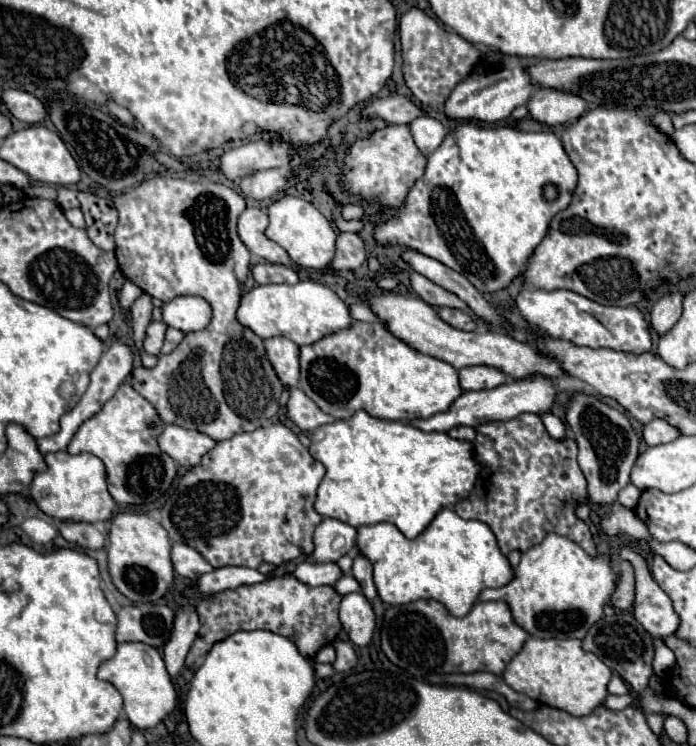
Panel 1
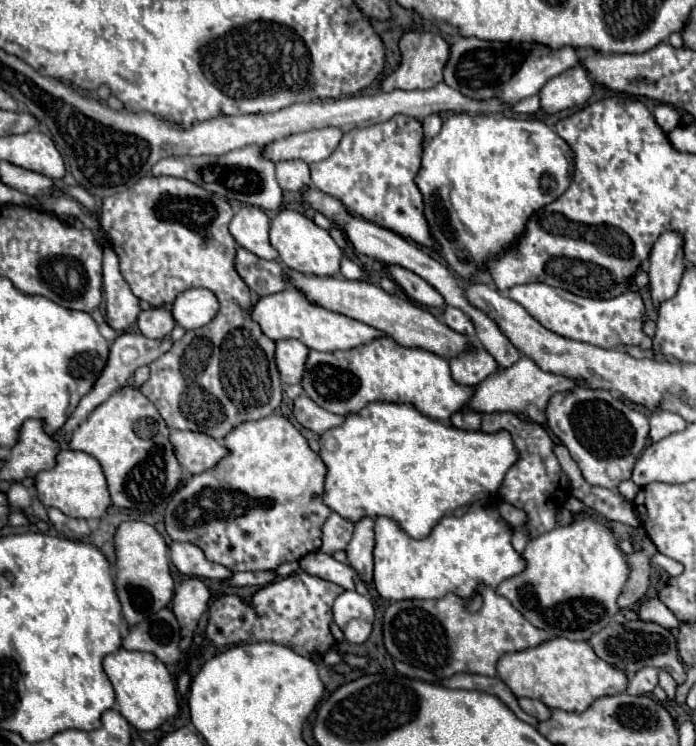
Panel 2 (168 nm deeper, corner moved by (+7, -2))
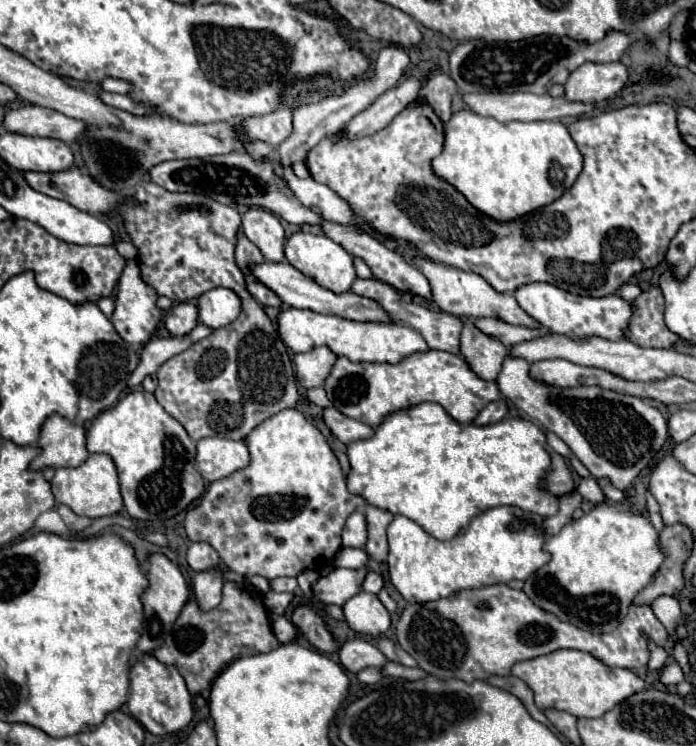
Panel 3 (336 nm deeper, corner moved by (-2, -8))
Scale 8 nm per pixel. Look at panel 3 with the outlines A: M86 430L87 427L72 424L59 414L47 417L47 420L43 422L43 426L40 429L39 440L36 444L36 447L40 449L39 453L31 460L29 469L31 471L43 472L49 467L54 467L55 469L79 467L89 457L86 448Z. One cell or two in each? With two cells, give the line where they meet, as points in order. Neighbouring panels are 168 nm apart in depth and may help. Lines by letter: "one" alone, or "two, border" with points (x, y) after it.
A: one

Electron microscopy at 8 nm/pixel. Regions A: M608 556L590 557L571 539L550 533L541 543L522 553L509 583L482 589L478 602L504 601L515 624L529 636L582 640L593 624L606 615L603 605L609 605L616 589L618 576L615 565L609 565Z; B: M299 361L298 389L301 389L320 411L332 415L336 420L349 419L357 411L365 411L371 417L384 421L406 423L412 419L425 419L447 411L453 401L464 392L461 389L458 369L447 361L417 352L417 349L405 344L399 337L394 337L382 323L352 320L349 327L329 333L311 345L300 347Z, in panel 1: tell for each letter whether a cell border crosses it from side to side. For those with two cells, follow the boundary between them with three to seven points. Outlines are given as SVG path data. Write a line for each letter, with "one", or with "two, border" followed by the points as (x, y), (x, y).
A: one
B: one

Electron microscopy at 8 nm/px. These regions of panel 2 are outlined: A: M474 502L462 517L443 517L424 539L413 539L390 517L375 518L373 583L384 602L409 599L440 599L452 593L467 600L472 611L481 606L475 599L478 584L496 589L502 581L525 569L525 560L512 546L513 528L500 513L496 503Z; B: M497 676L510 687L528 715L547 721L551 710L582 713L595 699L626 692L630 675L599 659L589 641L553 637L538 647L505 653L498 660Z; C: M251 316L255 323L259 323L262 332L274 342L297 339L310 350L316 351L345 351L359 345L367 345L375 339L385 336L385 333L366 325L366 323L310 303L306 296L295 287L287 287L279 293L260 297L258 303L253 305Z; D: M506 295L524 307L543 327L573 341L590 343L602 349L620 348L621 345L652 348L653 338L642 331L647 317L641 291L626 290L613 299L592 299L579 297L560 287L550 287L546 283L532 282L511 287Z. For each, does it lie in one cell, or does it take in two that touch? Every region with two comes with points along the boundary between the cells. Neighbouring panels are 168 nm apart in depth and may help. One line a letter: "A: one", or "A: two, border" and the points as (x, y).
A: one
B: two, border (518, 698), (522, 696), (538, 698), (550, 710)
C: one
D: one

